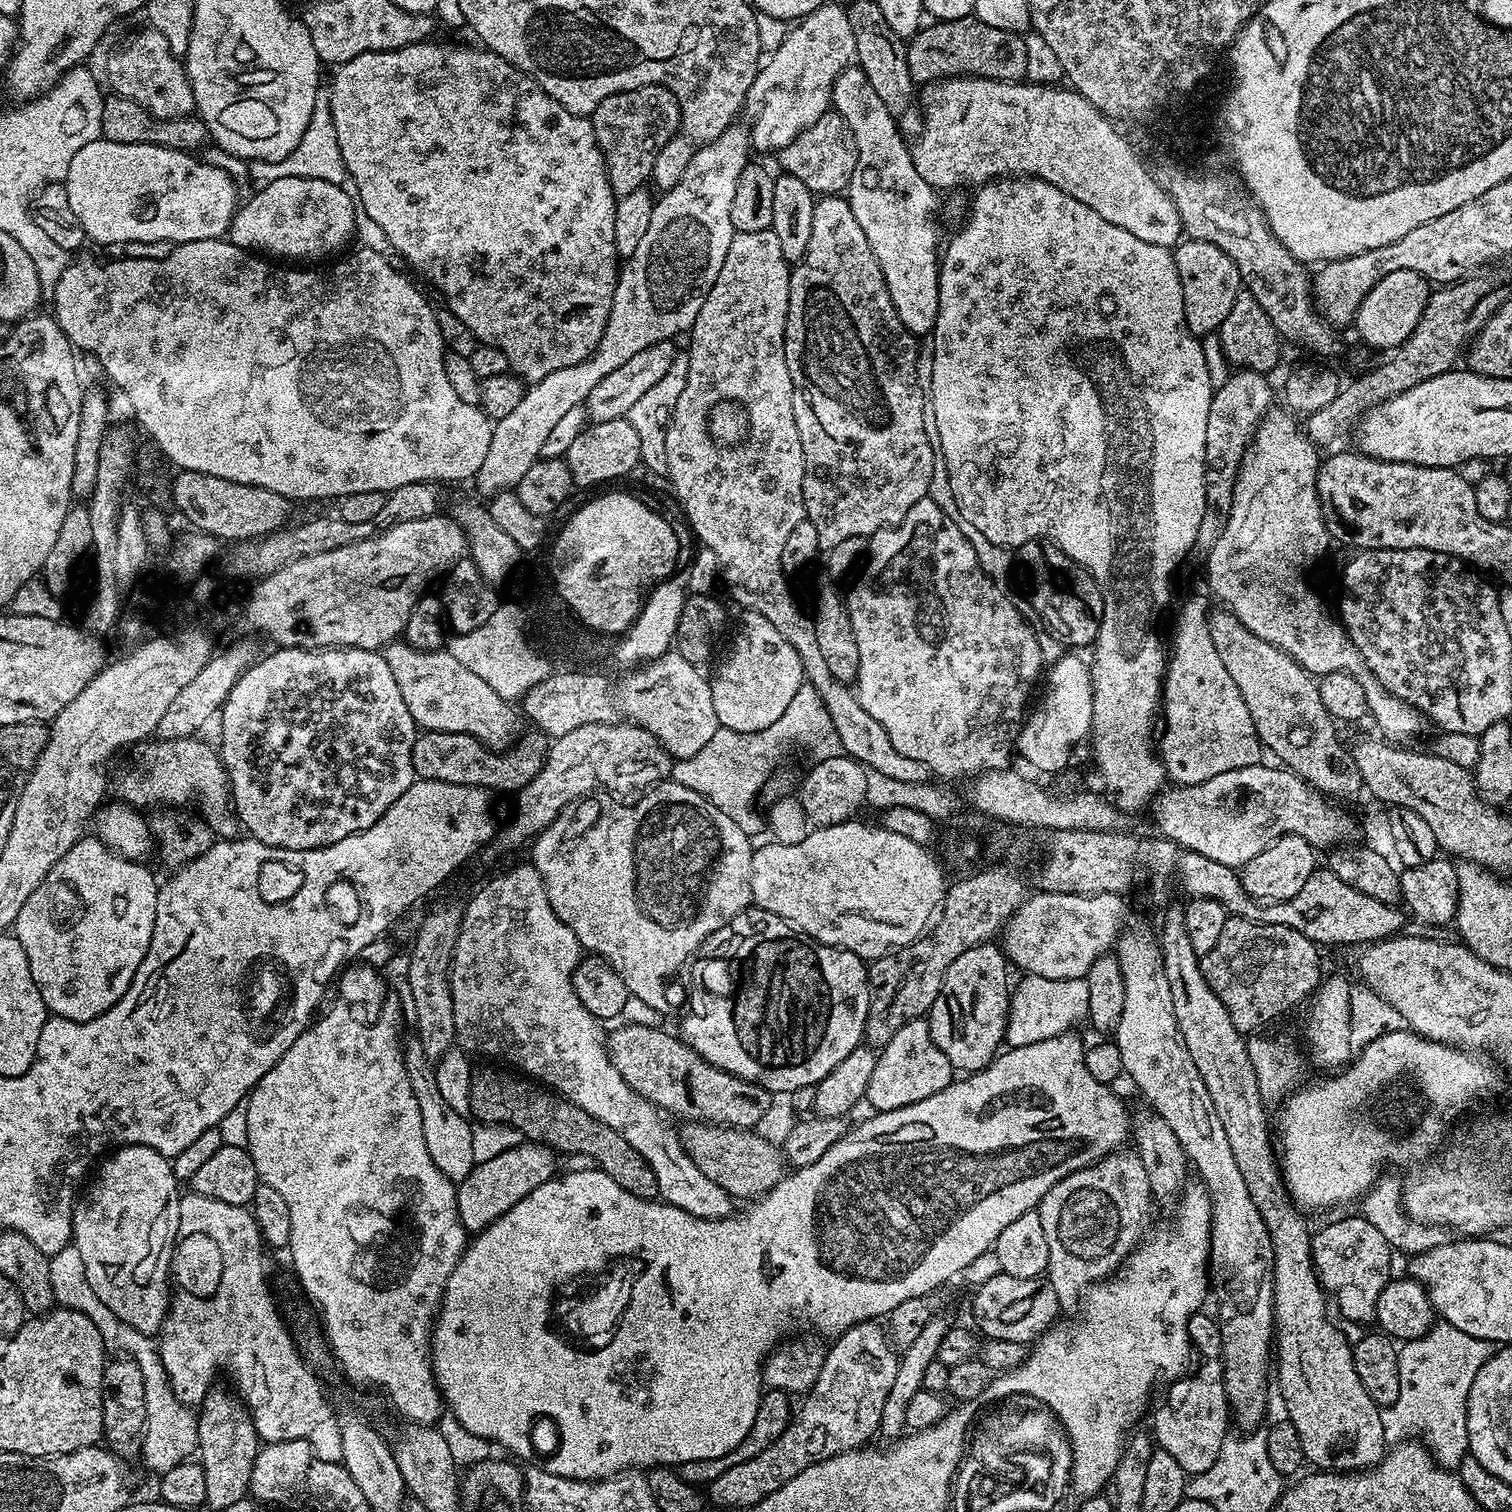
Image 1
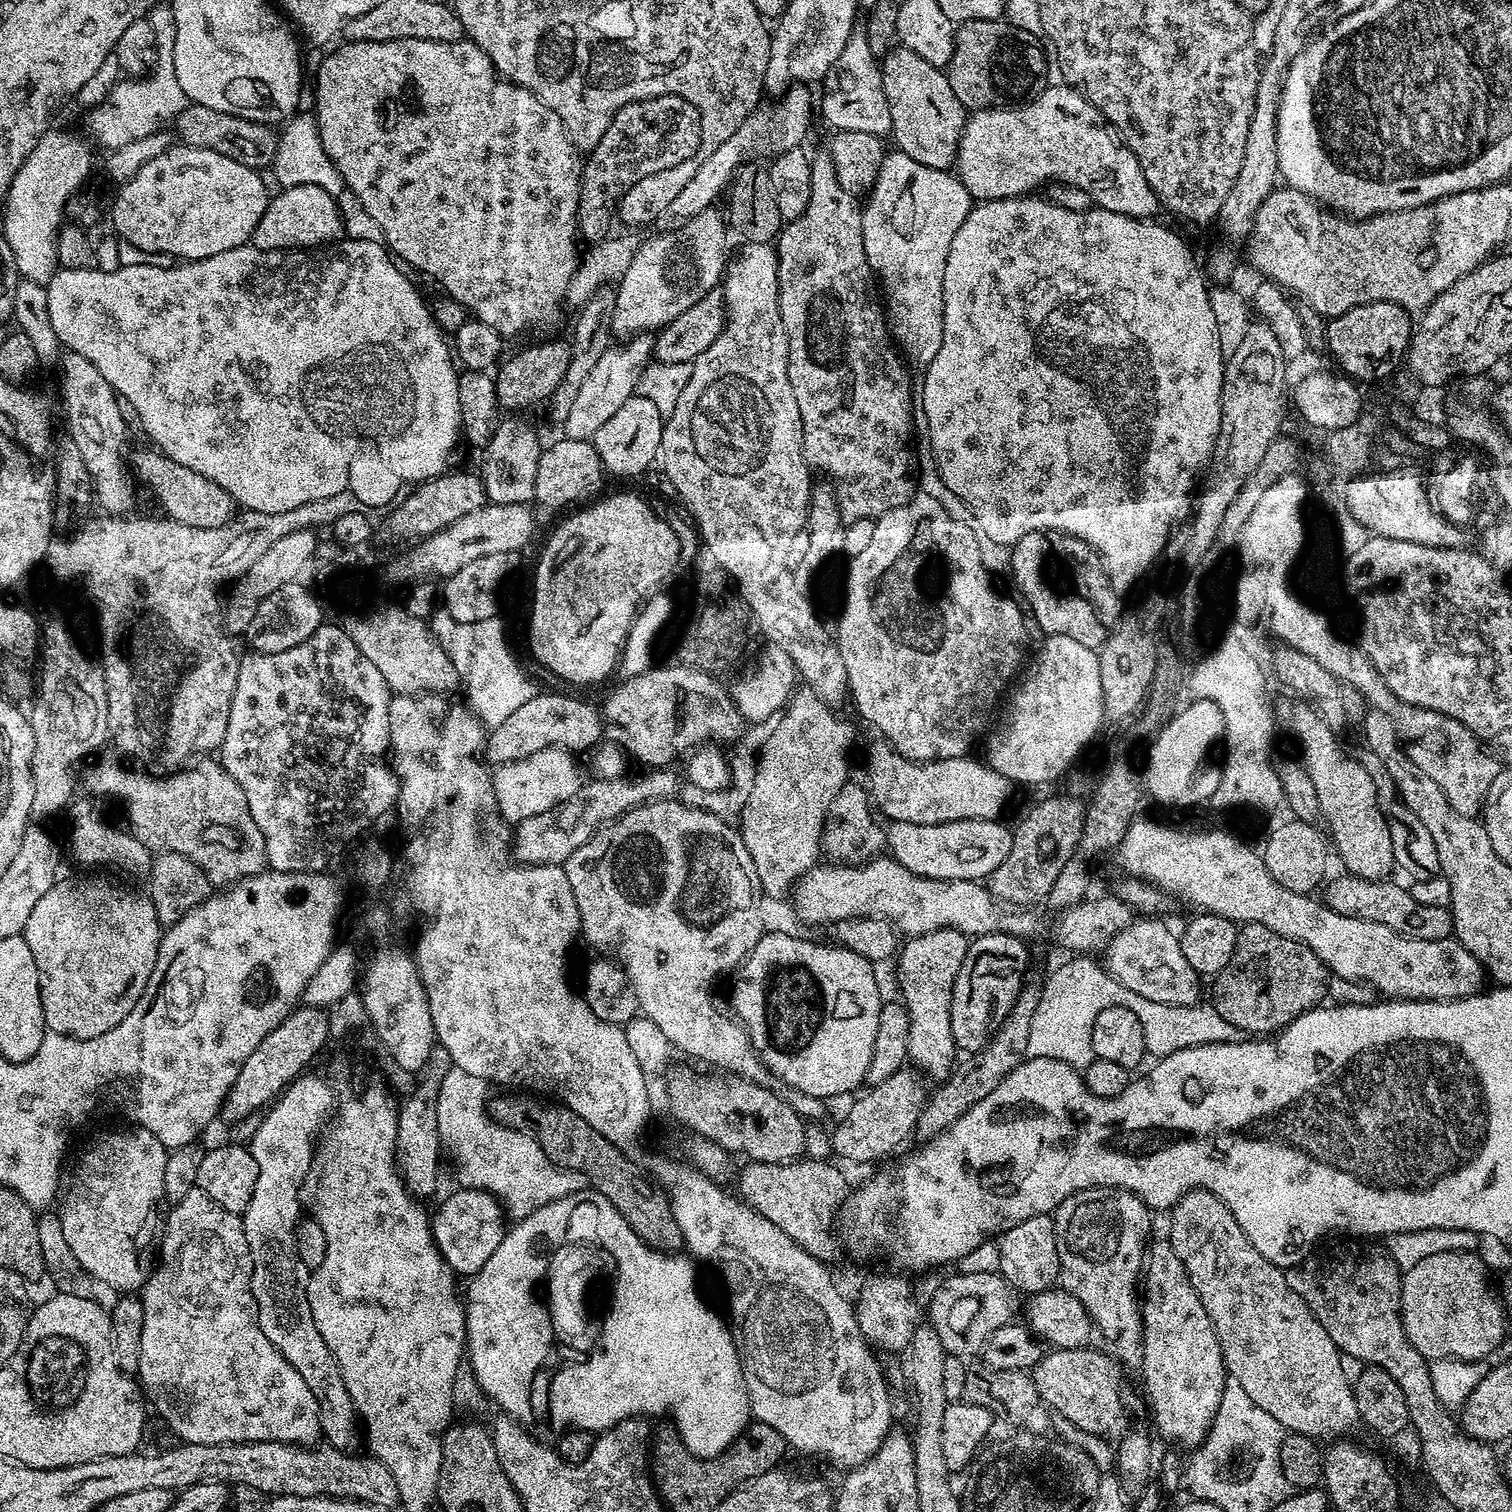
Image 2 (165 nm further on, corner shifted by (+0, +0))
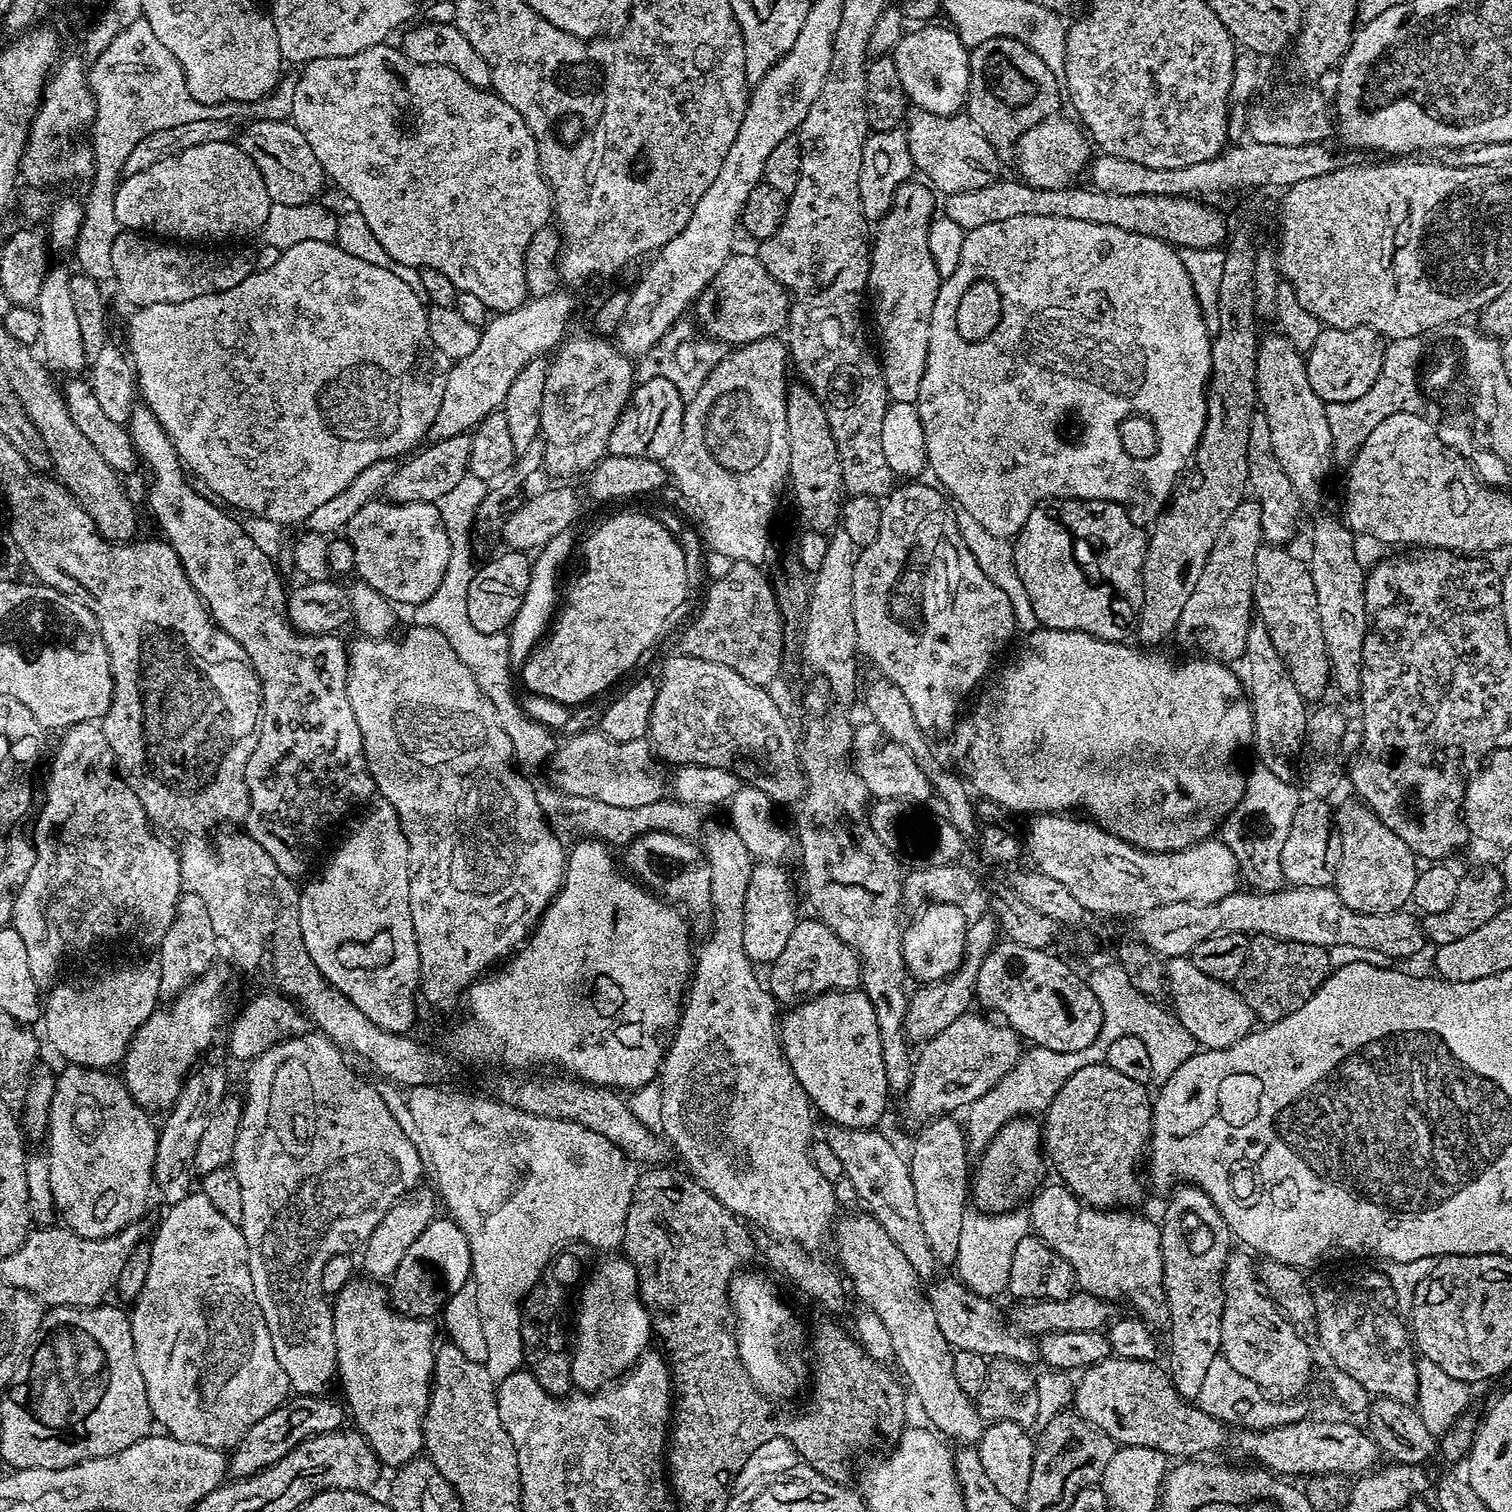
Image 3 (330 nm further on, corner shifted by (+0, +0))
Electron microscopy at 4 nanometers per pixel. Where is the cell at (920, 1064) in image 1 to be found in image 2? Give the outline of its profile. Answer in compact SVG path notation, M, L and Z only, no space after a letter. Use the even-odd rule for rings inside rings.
M939 928L930 934L913 936L907 943L908 945L904 944L899 949L900 965L896 968L896 976L900 979L900 992L904 995L904 1009L908 1011L908 1060L911 1067L929 1081L932 1079L936 1080L935 1082L943 1082L948 1079L958 1060L958 1049L954 1042L954 1034L950 1030L950 998L954 978L958 978L958 970L962 970L962 962L966 958L970 940L956 928Z

